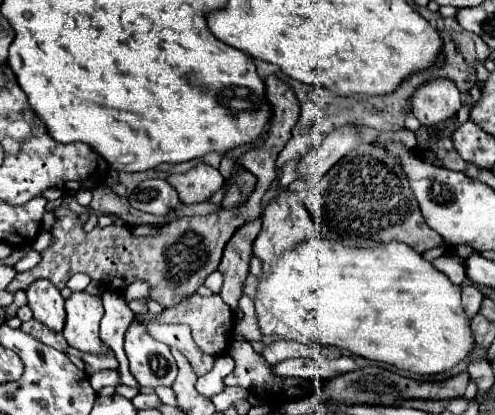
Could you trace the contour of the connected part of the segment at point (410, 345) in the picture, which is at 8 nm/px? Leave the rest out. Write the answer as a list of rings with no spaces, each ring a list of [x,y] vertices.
[[[320,236],[312,238],[312,240],[304,242],[304,246],[296,246],[296,250],[288,250],[288,254],[282,254],[280,262],[272,268],[272,274],[268,276],[268,280],[258,284],[258,294],[260,294],[260,302],[264,304],[264,308],[268,312],[272,312],[286,326],[298,330],[308,340],[312,340],[316,344],[322,344],[322,346],[336,346],[336,348],[348,350],[352,356],[366,358],[366,360],[372,360],[372,362],[386,362],[386,364],[396,366],[398,370],[414,372],[414,374],[420,374],[420,376],[444,374],[444,372],[452,370],[458,362],[462,362],[474,350],[474,334],[472,334],[472,328],[470,328],[472,318],[468,318],[464,308],[462,308],[460,286],[452,284],[446,274],[438,272],[418,252],[414,252],[410,246],[406,246],[402,242],[390,242],[390,244],[384,244],[384,246],[362,250],[362,248],[348,248],[348,246],[342,246],[338,242],[328,242]]]

